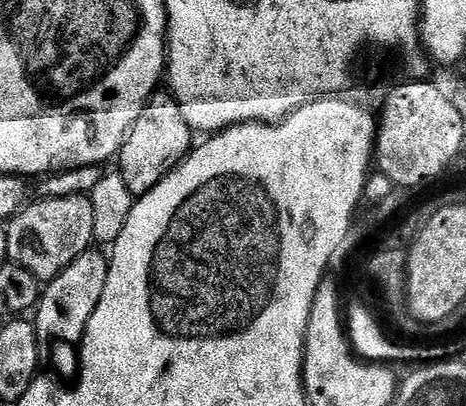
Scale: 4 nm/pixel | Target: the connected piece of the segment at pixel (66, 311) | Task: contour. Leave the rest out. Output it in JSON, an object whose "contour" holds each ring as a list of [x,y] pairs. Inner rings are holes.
{"contour":[[[97,249],[82,253],[64,272],[45,285],[34,314],[39,345],[48,346],[53,342],[75,345],[86,333],[88,320],[100,302],[110,271],[109,257]]]}

